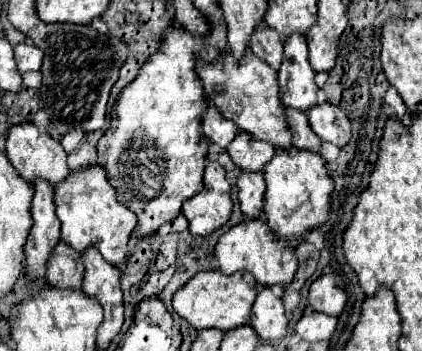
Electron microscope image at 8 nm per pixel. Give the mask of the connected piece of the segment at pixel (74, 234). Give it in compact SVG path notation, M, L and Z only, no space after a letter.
M89 165L77 171L69 171L61 183L55 183L55 205L57 217L61 221L61 239L67 239L75 251L83 251L83 247L93 243L105 261L117 265L125 259L125 247L137 225L137 215L117 201L105 167Z

